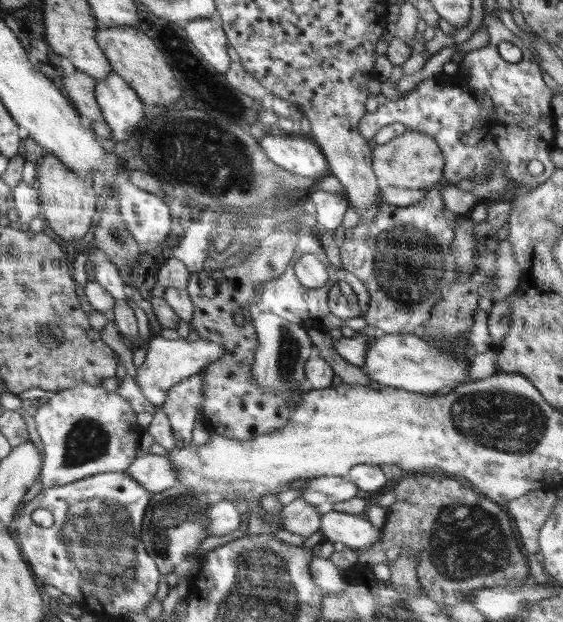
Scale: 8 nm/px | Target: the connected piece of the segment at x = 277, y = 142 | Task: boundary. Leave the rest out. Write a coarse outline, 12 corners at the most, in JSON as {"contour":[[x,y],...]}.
{"contour":[[267,133],[258,144],[275,165],[299,177],[328,167],[312,138]]}

